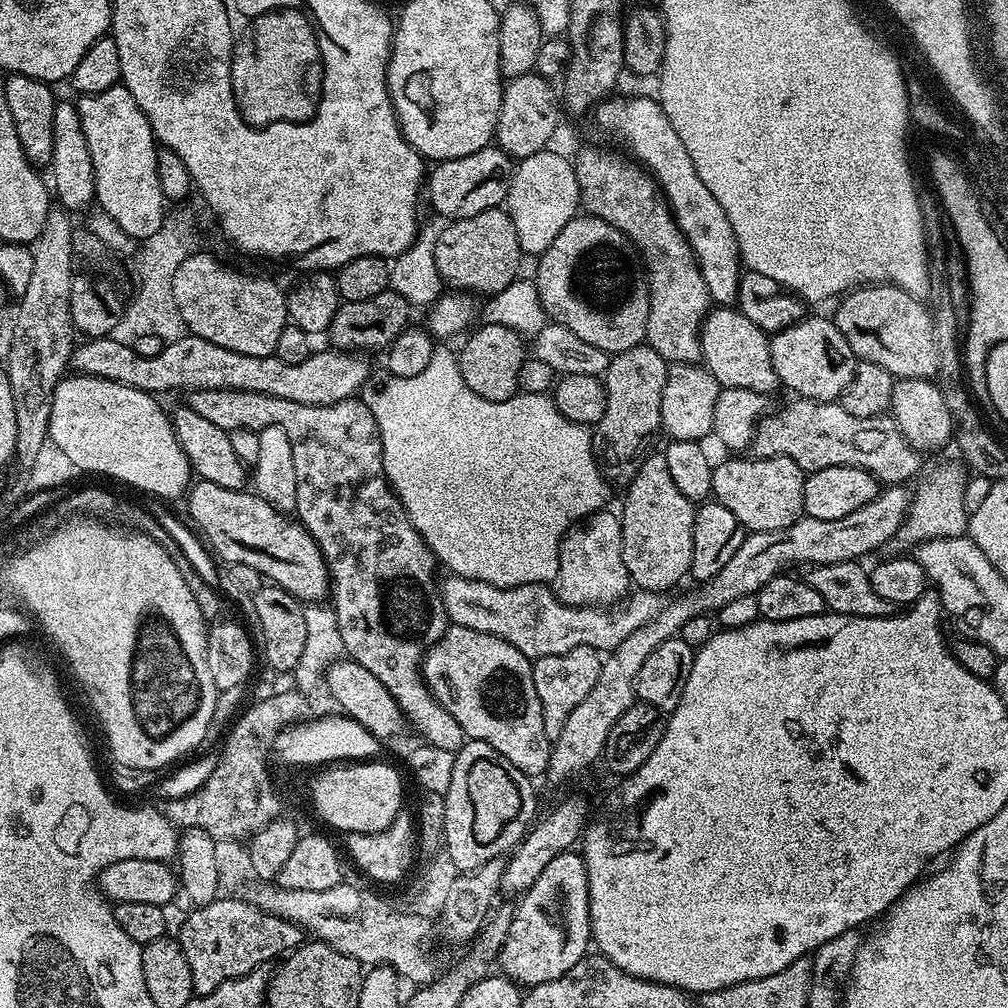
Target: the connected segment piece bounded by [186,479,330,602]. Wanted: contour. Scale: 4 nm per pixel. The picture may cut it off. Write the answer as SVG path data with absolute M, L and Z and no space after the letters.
M202 479L189 487L187 500L191 523L202 533L211 551L224 559L225 565L242 563L253 567L265 581L285 588L301 602L320 602L329 595L330 575L322 550L304 525L291 515L270 506L255 491L226 490Z

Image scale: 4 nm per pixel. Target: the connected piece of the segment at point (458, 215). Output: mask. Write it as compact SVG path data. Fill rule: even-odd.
M489 146L462 158L439 161L433 168L436 169L433 172L431 169L426 180L426 196L445 216L443 219L451 222L474 218L474 214L482 214L482 210L501 207L507 201L512 185L514 160L499 146Z

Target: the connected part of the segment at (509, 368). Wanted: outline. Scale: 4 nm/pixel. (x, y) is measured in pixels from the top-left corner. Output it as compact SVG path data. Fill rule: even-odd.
M481 323L479 327L467 333L460 352L458 348L460 373L462 378L466 378L466 386L470 386L477 401L501 404L517 395L518 374L526 359L526 340L510 330L510 326Z

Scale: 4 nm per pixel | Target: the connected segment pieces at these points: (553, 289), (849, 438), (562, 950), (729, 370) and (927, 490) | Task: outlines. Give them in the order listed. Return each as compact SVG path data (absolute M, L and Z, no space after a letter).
M576 215L562 226L562 234L550 242L550 246L538 257L537 264L540 265L536 268L534 283L545 317L551 323L566 326L566 330L570 330L570 334L578 334L582 342L590 342L590 346L598 346L598 350L609 354L645 343L650 314L646 273L636 249L629 245L628 239L617 228L610 226L610 222L597 216Z
M792 398L792 401L781 410L777 416L765 414L756 425L756 437L752 439L750 452L756 458L785 456L790 458L805 474L826 470L826 466L854 466L871 474L874 479L884 486L900 486L920 468L921 453L911 448L906 438L898 430L891 415L875 416L874 418L854 418L846 410L842 410L839 402L827 400L805 400Z
M576 850L558 854L519 900L520 905L511 913L512 921L500 950L498 968L500 966L499 971L513 983L529 989L562 978L570 966L589 955L592 919L583 855Z
M716 306L704 317L700 328L700 355L703 367L708 369L721 388L772 394L775 388L781 387L778 374L774 374L774 362L770 362L769 333L754 326L754 322L735 307Z
M950 464L934 469L921 480L916 490L913 489L908 513L896 535L897 542L912 548L934 538L965 535L968 517L968 505L964 500L966 476L965 469L958 466Z

